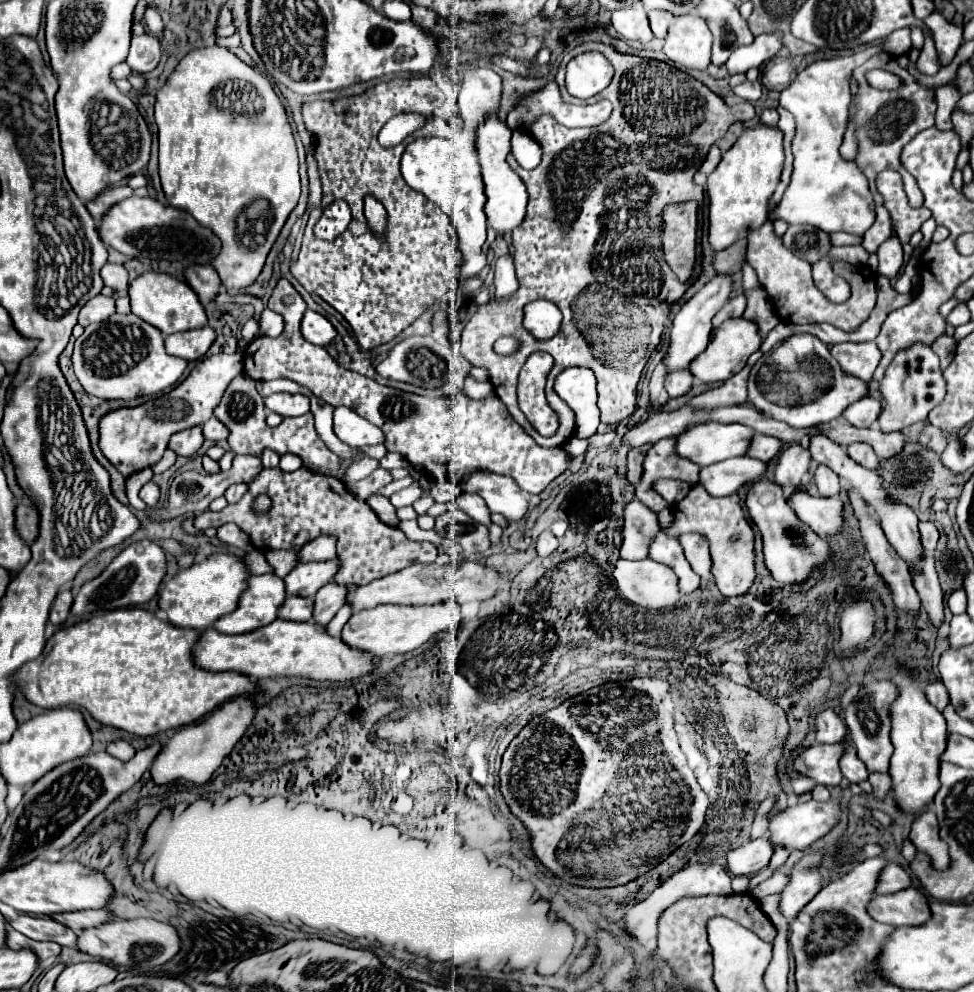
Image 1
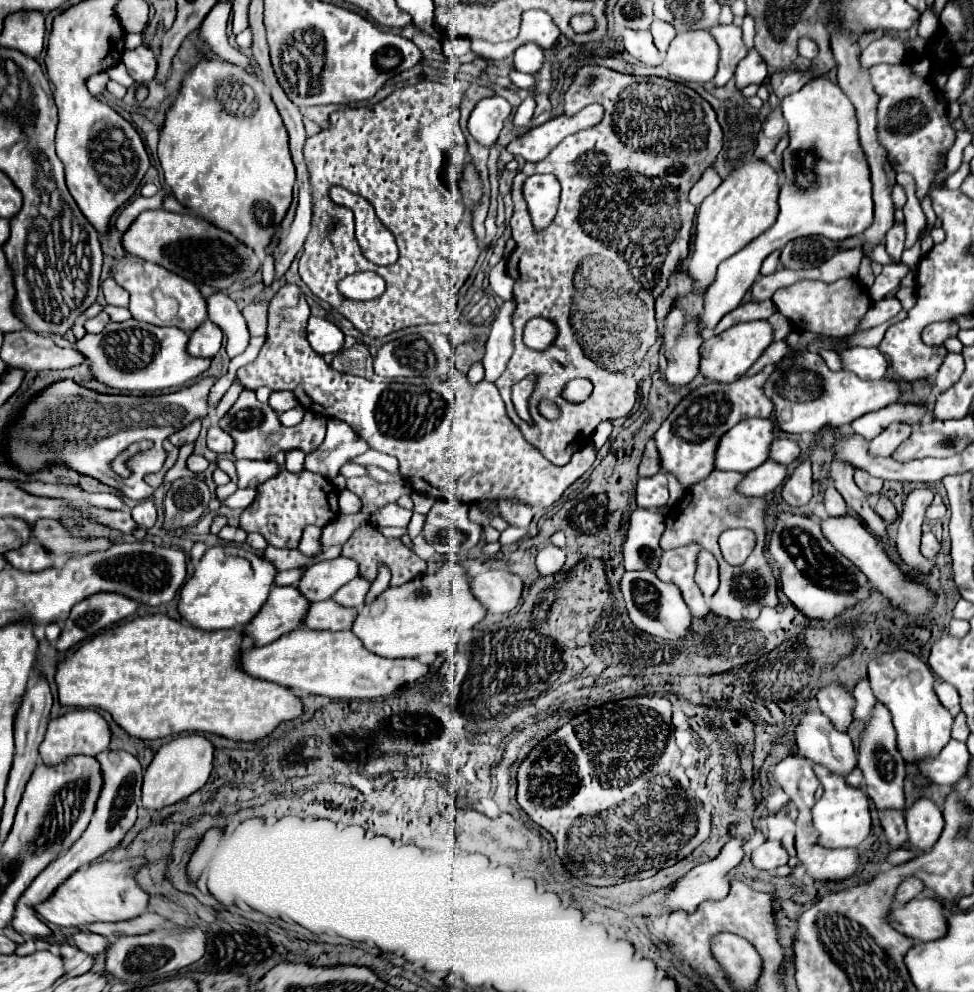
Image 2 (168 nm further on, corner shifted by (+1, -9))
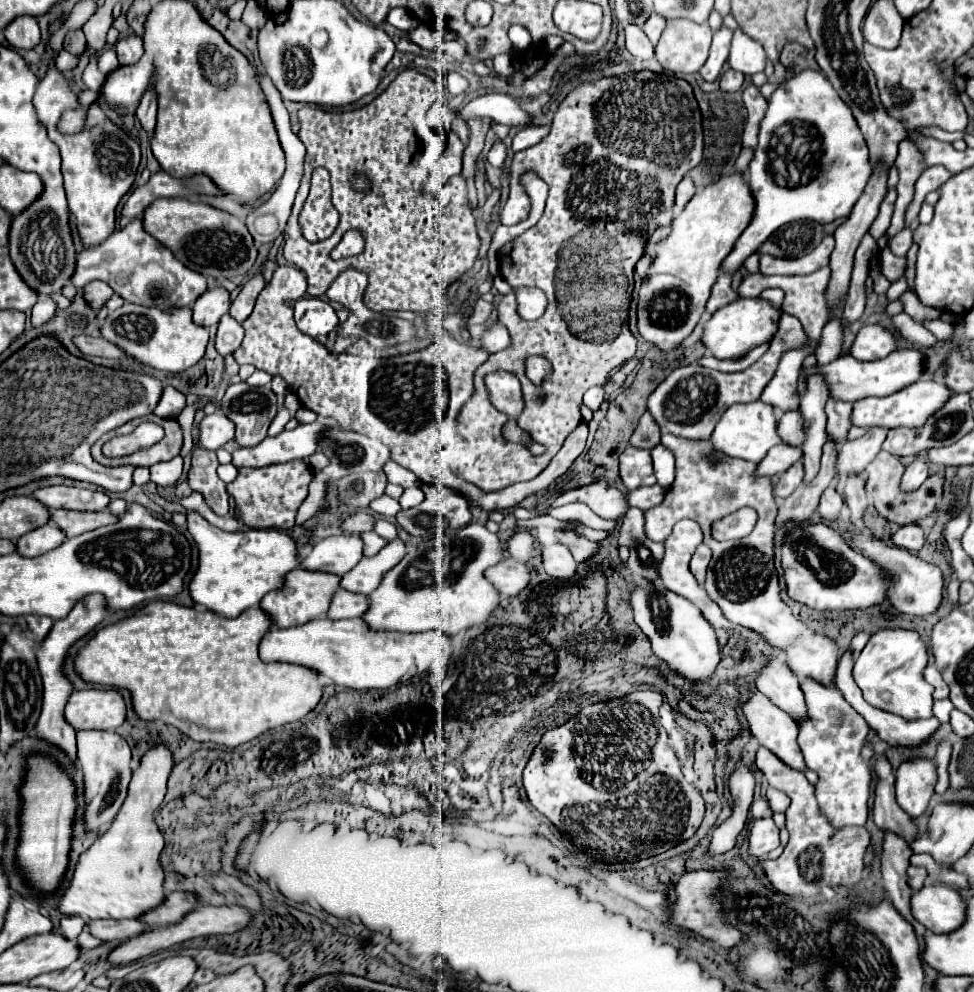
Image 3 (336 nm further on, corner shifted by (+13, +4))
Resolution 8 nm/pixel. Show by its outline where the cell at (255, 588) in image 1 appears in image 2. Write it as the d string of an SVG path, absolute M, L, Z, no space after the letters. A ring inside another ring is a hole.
M275 586L253 624L247 624L247 638L253 640L255 646L265 646L283 634L301 628L309 604L311 602L297 590L297 586Z

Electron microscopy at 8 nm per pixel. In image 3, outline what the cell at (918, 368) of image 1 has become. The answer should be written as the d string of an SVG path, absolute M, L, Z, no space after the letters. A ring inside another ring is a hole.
M869 427L863 437L843 443L839 451L839 459L837 459L839 475L845 477L849 473L865 471L869 461L873 461L875 455L881 451L885 437L887 437L885 427Z

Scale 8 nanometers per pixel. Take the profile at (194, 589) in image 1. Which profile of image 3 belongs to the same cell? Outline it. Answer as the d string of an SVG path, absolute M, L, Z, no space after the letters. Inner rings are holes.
M187 513L187 531L199 549L199 567L189 581L189 595L193 603L223 617L237 617L241 611L257 607L263 595L281 587L283 575L299 565L293 539L275 529L227 533L209 525L197 513Z

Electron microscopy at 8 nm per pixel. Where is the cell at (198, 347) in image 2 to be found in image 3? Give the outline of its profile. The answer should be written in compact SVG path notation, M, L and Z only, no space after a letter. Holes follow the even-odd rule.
M225 289L205 291L193 305L193 323L201 327L211 327L219 323L221 315L229 311L229 293Z

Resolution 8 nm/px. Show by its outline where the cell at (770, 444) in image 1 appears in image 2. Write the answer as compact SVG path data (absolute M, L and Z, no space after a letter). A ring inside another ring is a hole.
M777 438L771 446L771 460L779 464L791 464L801 456L801 448L791 438Z

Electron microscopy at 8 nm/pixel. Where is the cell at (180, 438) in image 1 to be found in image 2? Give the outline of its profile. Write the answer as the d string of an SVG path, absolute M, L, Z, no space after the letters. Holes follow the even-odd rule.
M193 420L193 424L187 424L185 428L173 432L173 436L169 436L169 440L175 446L183 446L183 444L195 442L199 436L199 430L201 430L201 420Z

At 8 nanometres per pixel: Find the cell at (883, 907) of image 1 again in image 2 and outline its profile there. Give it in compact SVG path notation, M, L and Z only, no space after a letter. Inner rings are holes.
M915 898L903 908L893 908L889 918L895 930L915 938L917 942L931 942L947 932L943 904L937 898Z

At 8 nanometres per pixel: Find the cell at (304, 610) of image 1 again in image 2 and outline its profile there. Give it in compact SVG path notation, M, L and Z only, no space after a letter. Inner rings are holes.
M323 600L311 604L307 616L305 616L305 626L313 630L349 630L353 626L353 620L357 616L357 610L345 608L337 604L335 600Z

